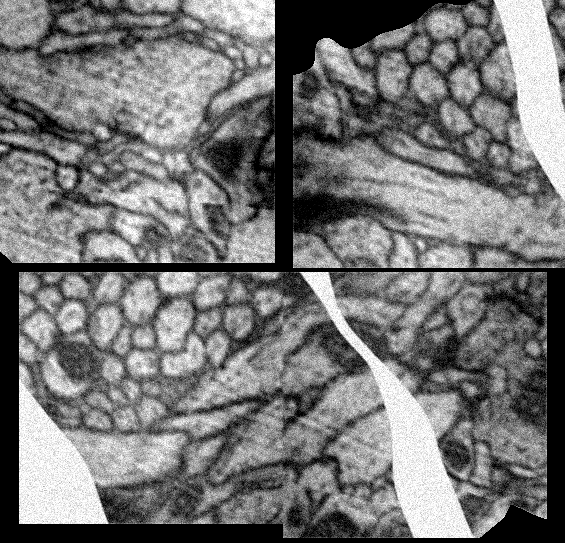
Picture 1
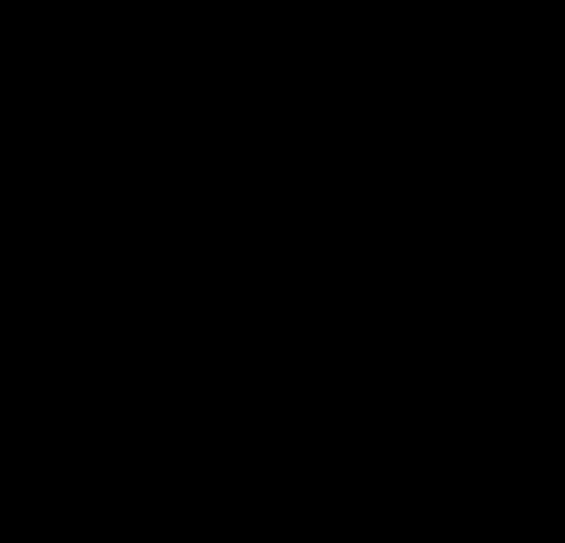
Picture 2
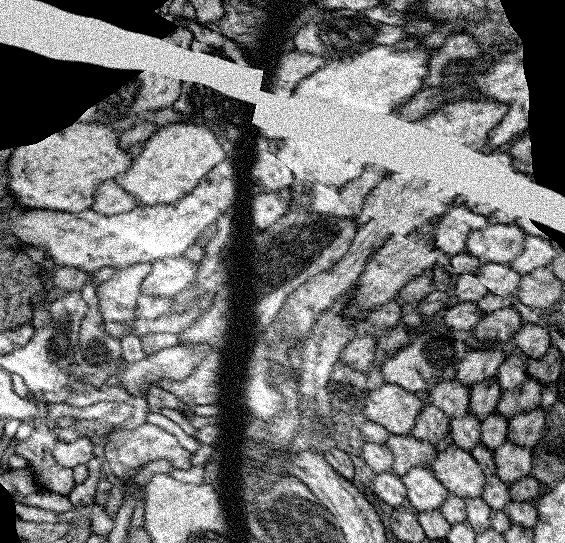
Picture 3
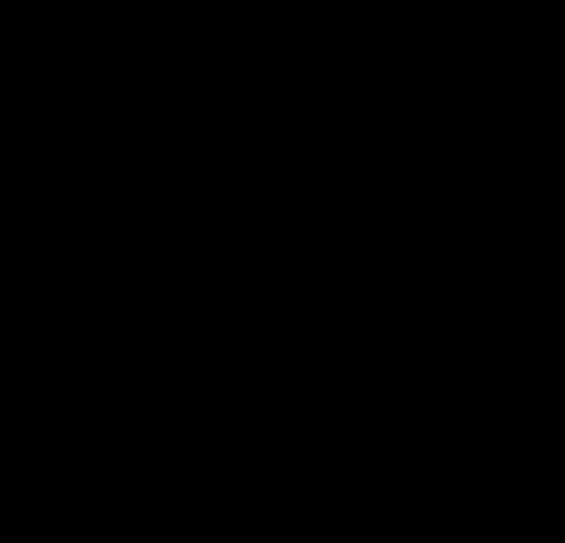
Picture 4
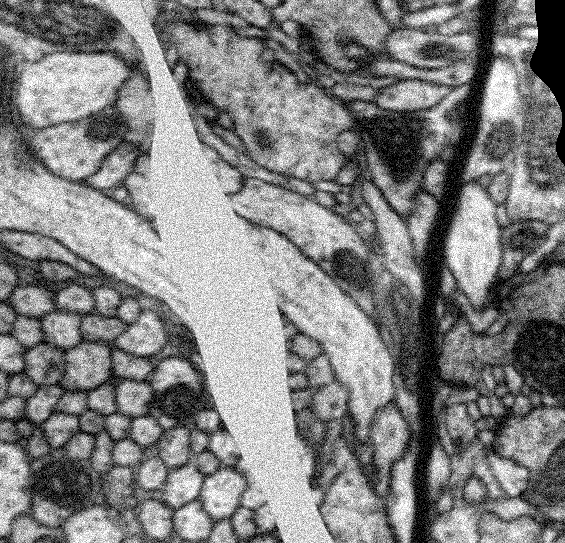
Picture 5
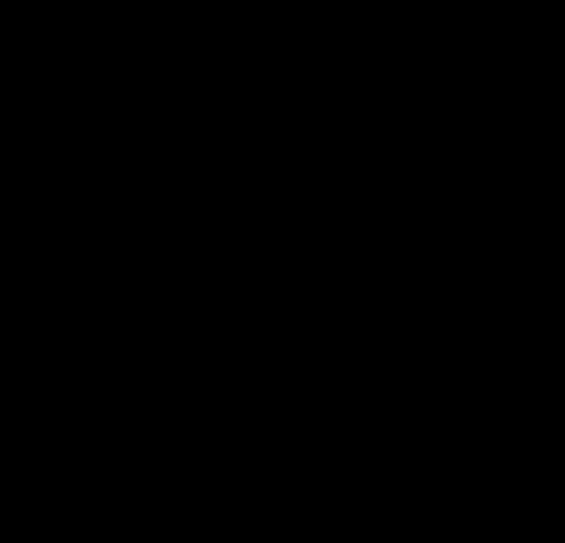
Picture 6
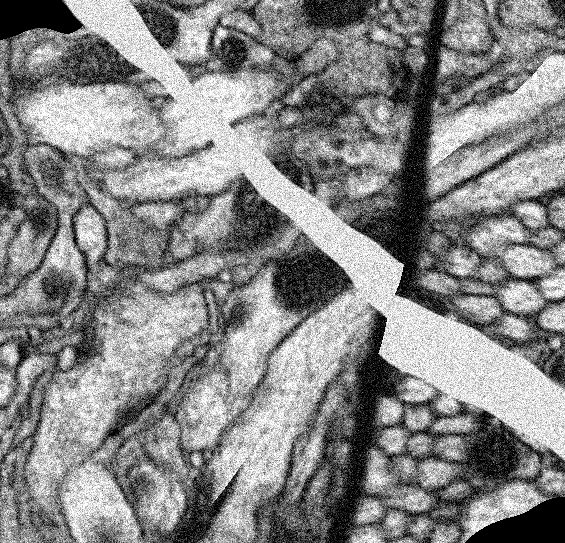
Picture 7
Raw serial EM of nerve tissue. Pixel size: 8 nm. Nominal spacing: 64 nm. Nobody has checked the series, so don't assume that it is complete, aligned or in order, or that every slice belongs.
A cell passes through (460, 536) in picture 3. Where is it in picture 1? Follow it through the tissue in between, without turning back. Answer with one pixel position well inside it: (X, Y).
(441, 22)

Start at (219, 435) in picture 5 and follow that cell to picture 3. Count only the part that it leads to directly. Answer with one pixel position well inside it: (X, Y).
(472, 286)

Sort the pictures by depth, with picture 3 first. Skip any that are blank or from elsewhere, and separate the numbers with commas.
3, 7, 1, 5

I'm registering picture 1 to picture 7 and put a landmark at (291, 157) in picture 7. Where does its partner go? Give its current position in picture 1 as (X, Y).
(382, 351)

